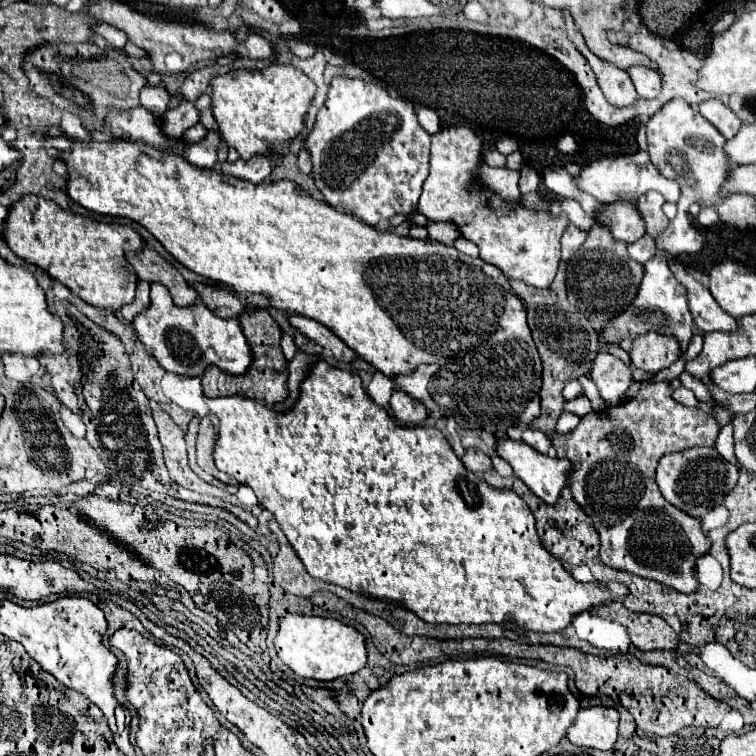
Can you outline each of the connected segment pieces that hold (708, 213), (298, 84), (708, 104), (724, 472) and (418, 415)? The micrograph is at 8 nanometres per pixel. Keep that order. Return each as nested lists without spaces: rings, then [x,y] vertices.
[[[710,207],[710,209],[702,209],[700,215],[698,215],[698,223],[700,223],[702,227],[710,227],[710,225],[718,223],[718,213],[716,213],[712,207]]]
[[[270,65],[260,71],[234,69],[218,75],[210,83],[212,113],[220,135],[228,147],[234,147],[242,159],[266,153],[268,147],[286,151],[290,141],[302,131],[304,115],[316,93],[316,85],[292,65]]]
[[[710,99],[700,103],[700,115],[710,121],[726,139],[734,137],[740,129],[740,119],[720,101],[720,99]]]
[[[692,447],[682,453],[664,455],[656,469],[656,483],[666,501],[690,517],[702,519],[708,511],[722,505],[724,497],[736,487],[738,467],[722,459],[712,447]]]
[[[396,389],[392,393],[390,407],[392,407],[396,419],[400,419],[404,423],[416,423],[418,425],[418,423],[422,423],[428,417],[426,407],[420,401],[416,401],[414,397],[410,397],[408,393],[400,391],[400,389]]]

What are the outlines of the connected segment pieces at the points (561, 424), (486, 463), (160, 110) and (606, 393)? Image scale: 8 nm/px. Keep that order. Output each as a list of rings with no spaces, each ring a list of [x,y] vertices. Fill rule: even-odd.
[[[564,412],[556,425],[555,434],[566,434],[572,431],[578,423],[580,422],[580,417],[571,412]]]
[[[468,449],[462,457],[462,463],[466,465],[466,469],[470,469],[476,475],[486,473],[486,469],[494,469],[490,457],[486,453],[482,453],[480,449]]]
[[[144,87],[140,91],[140,105],[150,109],[158,117],[162,117],[168,111],[170,99],[172,99],[172,95],[162,87]]]
[[[602,353],[594,359],[592,381],[596,383],[600,397],[606,401],[606,405],[614,407],[618,405],[620,397],[626,393],[632,381],[632,371],[618,357],[610,353]]]

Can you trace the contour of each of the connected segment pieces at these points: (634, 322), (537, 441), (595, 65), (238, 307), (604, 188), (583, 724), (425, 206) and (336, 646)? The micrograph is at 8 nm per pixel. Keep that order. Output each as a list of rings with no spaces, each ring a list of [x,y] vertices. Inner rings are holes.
[[[656,255],[656,257],[652,257],[650,261],[644,263],[642,285],[640,285],[632,305],[604,325],[604,329],[598,337],[598,341],[600,341],[598,353],[608,351],[608,347],[612,343],[620,343],[622,339],[626,339],[626,335],[634,339],[636,331],[656,331],[656,333],[662,333],[662,335],[672,335],[680,341],[682,349],[686,349],[690,339],[692,339],[694,329],[696,327],[692,323],[692,315],[690,315],[688,303],[686,303],[686,289],[682,285],[678,285],[674,275],[670,273],[666,259]]]
[[[526,429],[522,433],[522,441],[540,453],[548,453],[548,449],[550,449],[550,437],[538,429]]]
[[[567,9],[563,11],[563,16],[570,40],[586,59],[590,61],[590,67],[596,73],[598,85],[604,91],[606,99],[612,105],[616,105],[616,107],[632,105],[638,99],[638,93],[634,93],[634,85],[632,85],[628,73],[622,71],[622,69],[618,69],[618,67],[614,67],[614,65],[610,65],[610,63],[600,61],[586,46],[583,36],[577,30],[573,18]]]
[[[194,283],[192,287],[198,291],[202,303],[218,317],[230,319],[230,317],[238,317],[238,313],[244,313],[244,305],[240,303],[240,299],[226,287],[204,285],[204,283]]]
[[[638,151],[638,153],[632,153],[632,155],[624,155],[624,157],[604,157],[604,159],[592,161],[586,167],[582,167],[580,173],[574,175],[572,179],[574,179],[574,185],[582,193],[588,193],[602,203],[614,203],[614,201],[620,201],[620,199],[622,201],[636,201],[640,195],[644,195],[650,189],[664,195],[664,199],[670,201],[670,203],[676,203],[678,197],[680,197],[678,183],[662,177],[658,173],[658,169],[652,165],[646,151]]]
[[[586,707],[576,715],[576,725],[566,733],[566,739],[580,747],[594,747],[608,751],[614,747],[618,737],[620,715],[614,707]]]
[[[450,127],[442,129],[432,135],[432,151],[430,151],[430,175],[424,181],[424,191],[418,203],[418,211],[426,215],[432,221],[452,221],[460,233],[476,243],[480,247],[480,259],[496,265],[502,269],[502,273],[510,279],[520,279],[534,287],[548,287],[556,275],[558,263],[560,263],[560,237],[568,225],[566,215],[550,217],[548,213],[532,213],[520,203],[502,201],[492,191],[484,189],[476,183],[474,171],[478,169],[478,161],[482,159],[482,141],[476,137],[476,133],[468,127]],[[468,187],[474,187],[474,193],[468,193]]]
[[[286,615],[280,621],[276,635],[276,651],[280,659],[294,669],[300,677],[318,681],[334,681],[338,677],[354,675],[366,665],[366,639],[360,631],[344,625],[338,619],[314,617],[314,615]]]

